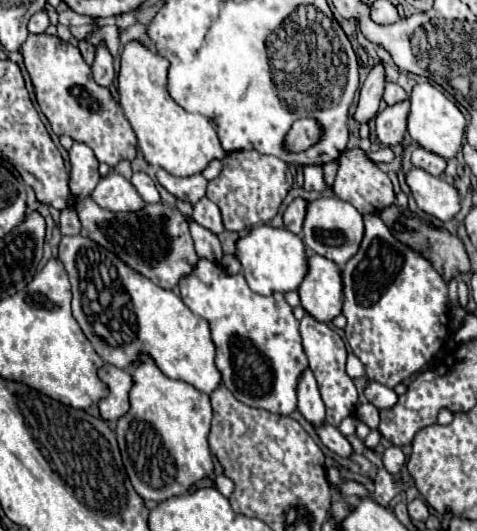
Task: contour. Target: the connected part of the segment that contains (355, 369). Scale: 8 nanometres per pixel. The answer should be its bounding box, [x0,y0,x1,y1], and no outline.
[347,354,365,378]

